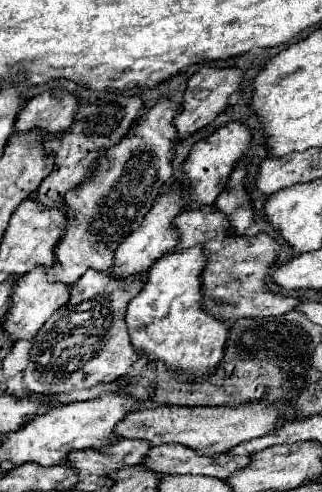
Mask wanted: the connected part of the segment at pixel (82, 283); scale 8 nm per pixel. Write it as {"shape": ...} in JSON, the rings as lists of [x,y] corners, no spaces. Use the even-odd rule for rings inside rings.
{"shape":[[[88,269],[74,285],[66,305],[52,313],[44,327],[36,333],[28,367],[24,369],[24,385],[36,395],[58,395],[70,389],[86,389],[102,381],[116,381],[126,375],[138,353],[128,337],[124,313],[128,301],[140,293],[148,273],[132,277],[112,277],[110,271]]]}

